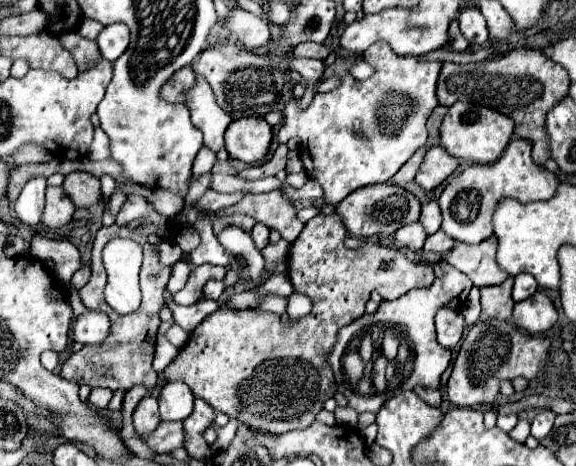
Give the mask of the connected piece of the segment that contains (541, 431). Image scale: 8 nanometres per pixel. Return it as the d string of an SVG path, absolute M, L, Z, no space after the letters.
M541 411L535 419L533 419L533 423L531 423L531 435L537 439L537 441L541 441L541 439L545 439L547 435L549 435L549 431L551 431L551 427L553 427L553 419L555 419L555 413L553 411Z

